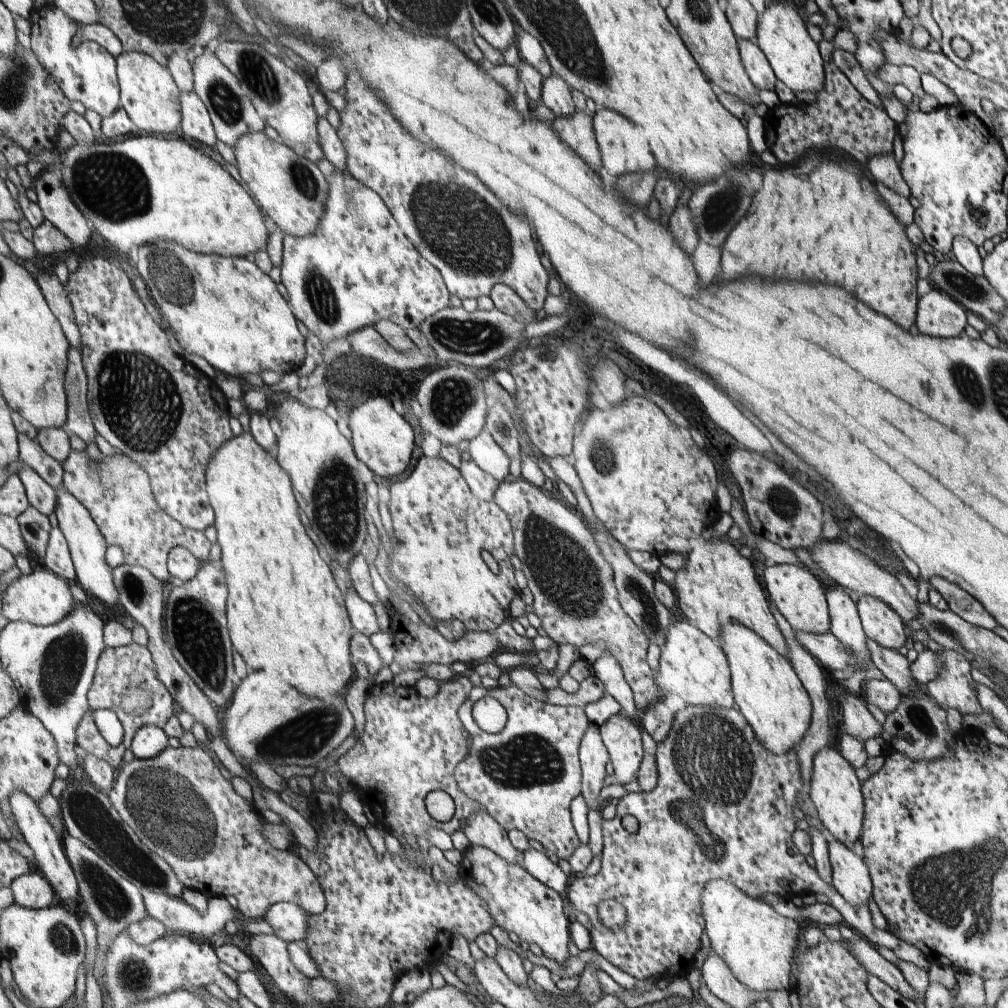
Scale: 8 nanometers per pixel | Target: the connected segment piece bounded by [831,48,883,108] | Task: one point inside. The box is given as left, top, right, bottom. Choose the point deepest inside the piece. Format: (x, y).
(846, 61)

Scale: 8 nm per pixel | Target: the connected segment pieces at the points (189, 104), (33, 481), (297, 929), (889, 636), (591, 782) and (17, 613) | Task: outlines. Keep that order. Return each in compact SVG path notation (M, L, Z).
M193 90L183 92L183 123L181 133L191 141L214 146L218 142L208 109Z
M20 463L20 466L17 475L24 485L29 504L42 514L50 516L56 508L56 490L44 482L28 465Z
M291 902L276 903L264 916L264 920L274 931L273 935L280 937L280 940L304 940L308 934L308 913Z
M861 595L857 611L868 639L890 649L900 649L906 644L905 623L888 604Z
M591 723L583 736L580 747L580 760L583 761L584 788L583 796L590 809L596 809L596 798L604 788L606 766L610 753L603 742L599 726Z
M49 569L20 575L8 585L7 592L2 597L2 614L9 621L30 622L36 626L59 623L74 611L74 596L70 592L68 583L63 577L58 578L56 573Z

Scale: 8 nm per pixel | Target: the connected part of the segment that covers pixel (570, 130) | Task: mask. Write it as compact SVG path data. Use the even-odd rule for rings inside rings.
M576 110L570 116L556 117L556 132L599 173L602 170L598 138L592 126L593 115L587 110Z

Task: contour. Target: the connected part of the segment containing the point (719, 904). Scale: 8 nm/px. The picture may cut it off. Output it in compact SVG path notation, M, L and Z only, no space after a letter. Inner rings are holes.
M711 880L702 900L711 947L726 962L734 978L751 991L789 990L790 968L797 959L794 952L796 942L802 937L803 925L782 916L762 899L748 896L727 880Z

